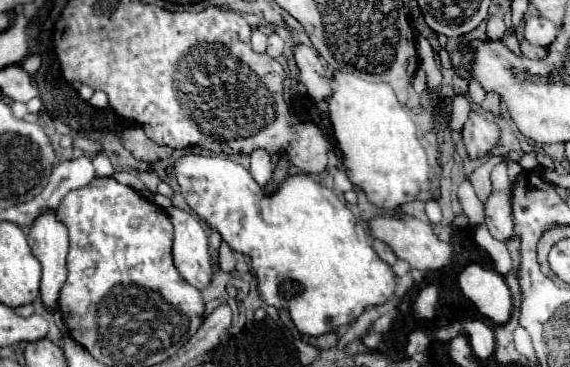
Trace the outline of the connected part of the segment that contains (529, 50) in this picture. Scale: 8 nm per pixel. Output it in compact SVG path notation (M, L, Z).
M521 41L521 53L525 55L525 57L529 57L529 59L541 59L541 57L545 57L545 49L543 47L539 47L539 45L531 45L529 41Z

